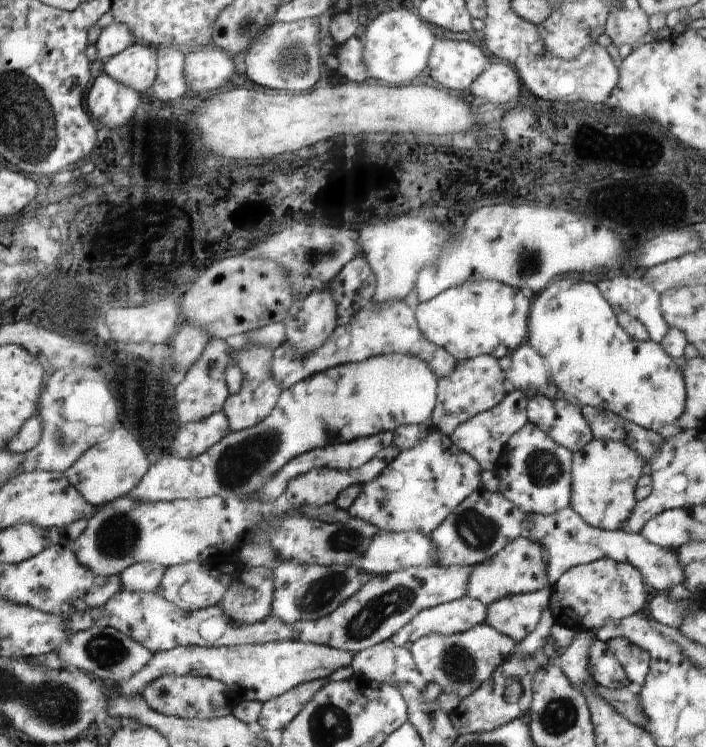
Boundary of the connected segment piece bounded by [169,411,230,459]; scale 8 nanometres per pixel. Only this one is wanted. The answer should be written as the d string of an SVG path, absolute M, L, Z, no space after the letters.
M222 411L200 422L183 424L170 444L169 454L181 459L196 458L224 439L229 431L229 421Z

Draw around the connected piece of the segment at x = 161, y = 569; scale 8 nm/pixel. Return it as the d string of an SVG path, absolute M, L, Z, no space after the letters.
M148 561L133 564L121 574L123 588L134 592L156 593L169 567Z

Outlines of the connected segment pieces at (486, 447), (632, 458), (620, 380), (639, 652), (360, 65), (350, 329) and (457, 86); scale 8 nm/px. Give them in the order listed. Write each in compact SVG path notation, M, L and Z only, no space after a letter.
M515 388L514 392L510 392L496 407L468 419L449 436L450 440L458 448L475 457L488 472L490 470L494 472L498 463L503 460L505 446L509 442L509 438L529 421L526 412L527 402L528 396Z
M593 438L572 453L570 507L590 526L607 531L620 529L637 503L635 488L646 468L645 462L627 444Z
M562 276L532 297L526 342L545 357L562 398L576 406L598 407L653 431L664 425L676 424L684 412L688 396L684 370L662 348L661 343L650 339L637 341L629 336L617 323L617 315L609 301L602 296L595 278Z
M624 637L610 639L606 644L608 650L622 665L629 681L641 686L649 674L649 652L641 649L638 645L632 644Z
M359 35L351 36L337 48L338 62L340 62L338 70L344 78L358 83L370 79L362 58L363 44Z
M404 301L380 304L368 302L350 318L346 325L337 326L328 340L325 340L322 346L311 355L298 357L288 341L280 345L278 349L274 349L270 372L273 379L284 390L309 376L328 371L329 368L346 363L359 363L376 355L390 353L419 356L430 364L430 369L439 380L449 375L458 363L444 347L439 347L422 334L421 329L418 328L416 312L411 310Z
M438 39L429 54L429 74L450 90L466 90L490 64L488 56L469 41Z

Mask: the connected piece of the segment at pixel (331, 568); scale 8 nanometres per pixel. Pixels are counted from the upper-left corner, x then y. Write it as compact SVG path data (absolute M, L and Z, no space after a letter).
M300 563L280 564L273 570L273 604L270 605L278 620L287 625L312 621L328 616L357 594L375 574L365 573L354 565L315 565Z

